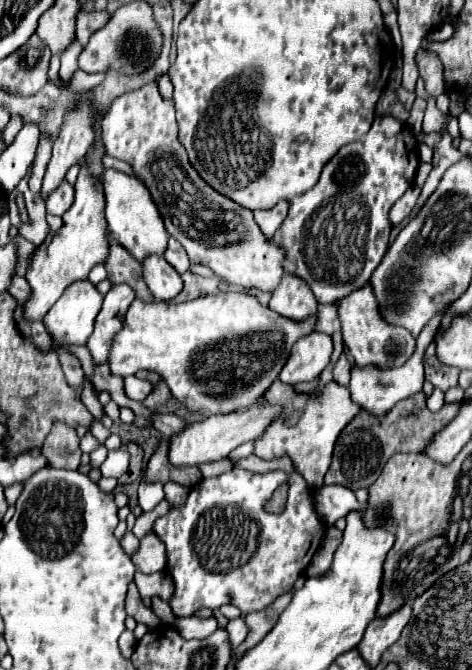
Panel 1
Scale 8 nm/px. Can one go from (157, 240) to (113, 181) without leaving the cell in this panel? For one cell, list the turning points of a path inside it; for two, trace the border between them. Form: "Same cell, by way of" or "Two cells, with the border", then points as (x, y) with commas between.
Same cell, by way of (118, 213)

